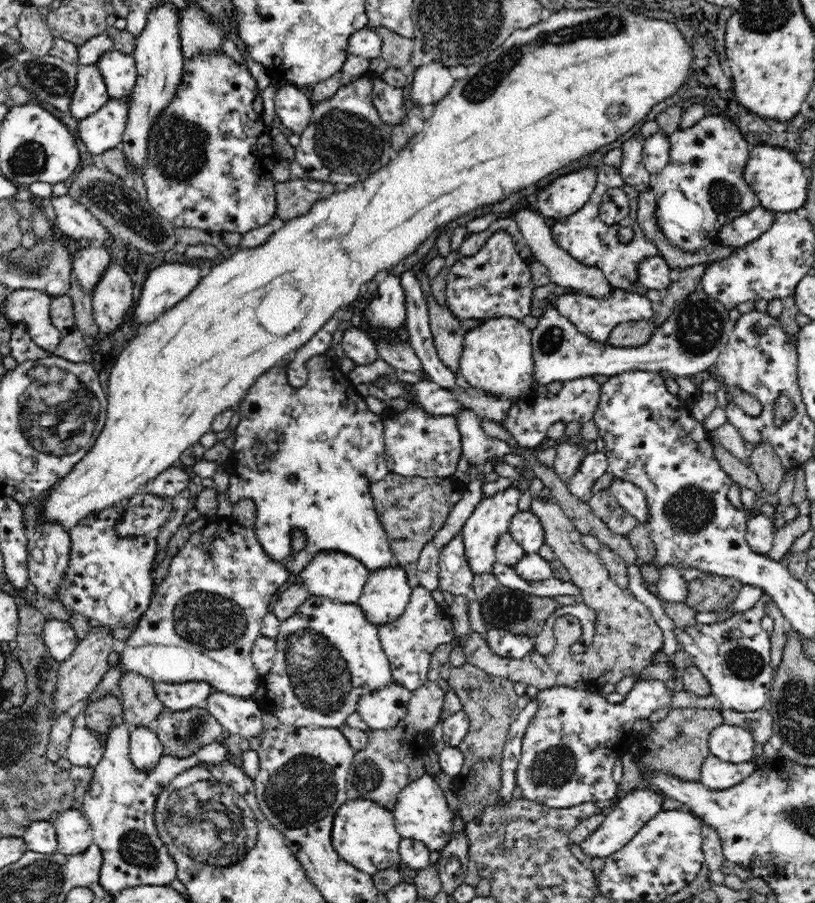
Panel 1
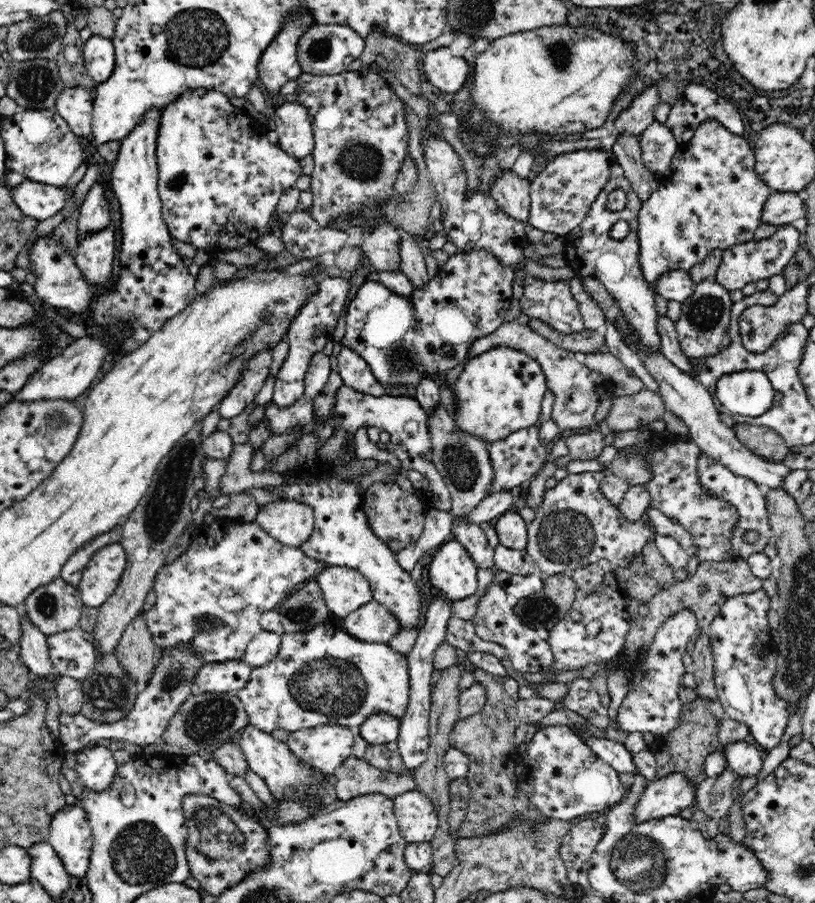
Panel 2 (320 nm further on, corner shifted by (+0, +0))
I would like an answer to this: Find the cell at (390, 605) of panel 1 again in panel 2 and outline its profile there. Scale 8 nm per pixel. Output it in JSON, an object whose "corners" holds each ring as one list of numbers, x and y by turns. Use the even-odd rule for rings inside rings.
{"corners":[[372,600,370,604,358,608,350,616,346,616,339,625,354,639,374,643,388,643,399,632,397,619,382,607,382,604]]}

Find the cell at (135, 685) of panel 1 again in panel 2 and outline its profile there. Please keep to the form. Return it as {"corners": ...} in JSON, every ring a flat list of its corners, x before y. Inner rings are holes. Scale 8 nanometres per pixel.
{"corners":[[142,611,133,622,124,629,122,639,115,649,116,657,128,674,138,684,138,690,144,689,154,672,158,649,154,637,148,630,146,613]]}

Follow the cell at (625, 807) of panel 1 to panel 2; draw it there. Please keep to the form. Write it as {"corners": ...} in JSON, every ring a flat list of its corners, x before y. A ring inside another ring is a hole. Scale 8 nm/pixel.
{"corners":[[672,772,651,781,637,802,634,818,636,822,658,819,668,815,678,815,684,808,695,805,694,785,683,772]]}

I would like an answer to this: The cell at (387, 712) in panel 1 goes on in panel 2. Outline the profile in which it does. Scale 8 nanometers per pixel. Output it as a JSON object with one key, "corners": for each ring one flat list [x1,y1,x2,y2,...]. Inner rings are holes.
{"corners":[[382,712,382,714,370,716,356,730,369,745,379,745,396,741,399,727,399,720]]}

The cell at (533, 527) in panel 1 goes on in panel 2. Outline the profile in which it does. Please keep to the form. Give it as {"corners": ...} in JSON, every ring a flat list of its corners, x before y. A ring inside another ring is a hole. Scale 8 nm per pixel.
{"corners":[[516,510,505,512,492,522,499,544,512,549,524,550,528,542,527,522]]}

